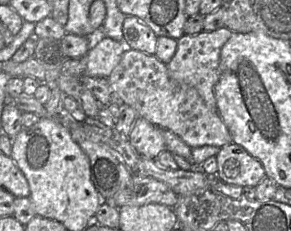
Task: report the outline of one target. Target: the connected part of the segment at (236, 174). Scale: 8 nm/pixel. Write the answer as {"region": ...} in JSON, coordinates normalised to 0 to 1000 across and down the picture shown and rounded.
{"region":[[[804,615],[759,636],[742,680],[742,766],[780,797],[880,810],[914,766],[900,706]]]}

